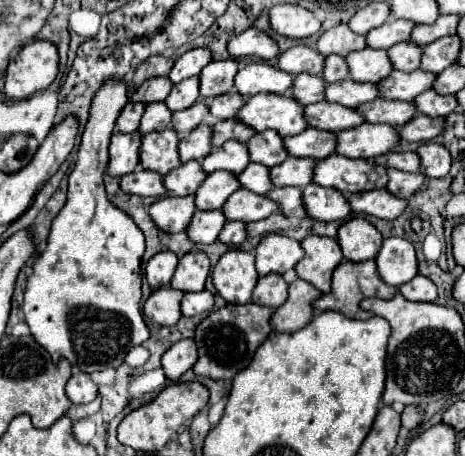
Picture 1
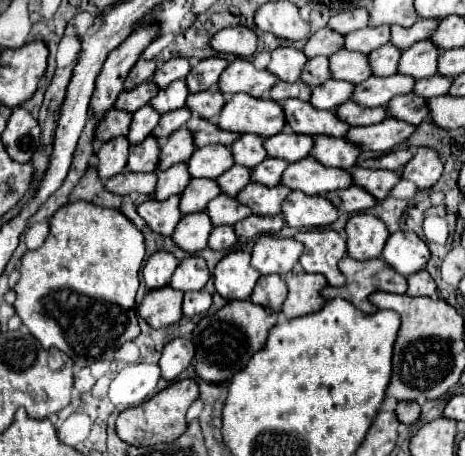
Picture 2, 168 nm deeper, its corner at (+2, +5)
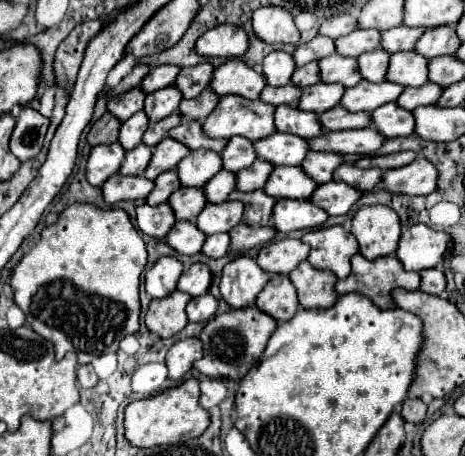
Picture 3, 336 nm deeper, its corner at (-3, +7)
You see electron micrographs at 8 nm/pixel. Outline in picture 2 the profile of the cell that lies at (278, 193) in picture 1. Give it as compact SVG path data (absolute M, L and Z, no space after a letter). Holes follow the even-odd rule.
M248 185L244 187L236 199L250 207L254 215L262 215L262 217L272 217L272 215L280 215L280 207L282 207L282 199L286 199L286 195L290 193L290 189L286 187L264 187L264 185Z

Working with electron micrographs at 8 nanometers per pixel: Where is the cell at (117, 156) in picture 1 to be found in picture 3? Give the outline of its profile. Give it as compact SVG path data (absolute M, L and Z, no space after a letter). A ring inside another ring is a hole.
M119 143L93 147L89 161L87 161L89 183L95 187L103 185L103 181L107 181L111 175L115 175L119 171L123 157L125 157L125 149Z

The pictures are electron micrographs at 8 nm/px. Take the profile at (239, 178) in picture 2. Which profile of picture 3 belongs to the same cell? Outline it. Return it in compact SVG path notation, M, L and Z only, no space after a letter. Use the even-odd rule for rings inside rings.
M221 169L211 181L207 181L203 189L205 189L207 201L223 203L227 195L235 189L235 173L227 173L227 169Z

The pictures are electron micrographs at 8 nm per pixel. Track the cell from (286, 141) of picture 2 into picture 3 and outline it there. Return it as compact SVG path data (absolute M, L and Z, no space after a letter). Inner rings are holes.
M279 131L253 145L257 155L273 165L301 165L303 157L309 153L309 143L305 139Z

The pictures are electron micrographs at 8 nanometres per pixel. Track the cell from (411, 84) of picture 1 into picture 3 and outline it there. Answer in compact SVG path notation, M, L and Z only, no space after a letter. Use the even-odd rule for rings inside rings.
M361 81L359 85L345 91L341 105L349 111L371 113L389 101L397 101L399 95L403 93L403 89L405 89L403 85L395 85L393 81L383 81L383 83Z

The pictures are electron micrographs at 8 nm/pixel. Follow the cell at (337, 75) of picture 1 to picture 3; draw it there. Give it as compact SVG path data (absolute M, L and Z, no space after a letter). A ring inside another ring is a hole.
M311 61L311 63L303 65L303 67L297 67L295 73L293 73L293 77L291 77L291 83L299 85L301 89L307 87L307 85L319 83L319 63Z

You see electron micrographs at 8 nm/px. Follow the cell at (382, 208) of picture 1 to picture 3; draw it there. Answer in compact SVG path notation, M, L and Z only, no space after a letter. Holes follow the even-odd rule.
M329 181L325 185L319 185L317 191L311 195L311 201L325 209L329 215L345 215L359 199L363 193L351 189L349 185Z

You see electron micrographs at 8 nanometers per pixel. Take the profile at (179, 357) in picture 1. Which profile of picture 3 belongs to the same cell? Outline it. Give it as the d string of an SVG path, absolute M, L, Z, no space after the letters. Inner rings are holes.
M183 339L177 341L169 351L165 365L169 369L169 379L171 381L181 381L183 375L193 367L193 361L203 357L203 347L199 339Z

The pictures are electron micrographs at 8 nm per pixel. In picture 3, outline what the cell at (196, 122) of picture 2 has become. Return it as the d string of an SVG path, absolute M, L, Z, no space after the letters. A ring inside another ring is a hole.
M185 119L179 127L171 129L169 135L171 135L173 139L181 141L183 145L187 145L187 147L193 149L193 151L203 147L203 149L211 149L211 151L221 153L223 147L227 145L225 139L211 139L211 137L207 137L207 135L203 133L203 129L201 129L201 123L199 123L199 121L191 121L191 119Z

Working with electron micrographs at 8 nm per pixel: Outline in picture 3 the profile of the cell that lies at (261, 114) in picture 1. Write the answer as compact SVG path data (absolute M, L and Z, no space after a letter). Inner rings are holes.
M235 95L221 97L215 111L205 119L203 131L209 137L223 139L231 139L233 135L251 141L269 137L275 133L275 105Z

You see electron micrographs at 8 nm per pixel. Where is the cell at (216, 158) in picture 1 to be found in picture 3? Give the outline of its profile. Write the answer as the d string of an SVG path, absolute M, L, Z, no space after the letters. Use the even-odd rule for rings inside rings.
M209 149L191 151L177 165L181 185L185 185L185 187L203 187L221 169L223 169L223 163L221 163L219 153L209 151Z

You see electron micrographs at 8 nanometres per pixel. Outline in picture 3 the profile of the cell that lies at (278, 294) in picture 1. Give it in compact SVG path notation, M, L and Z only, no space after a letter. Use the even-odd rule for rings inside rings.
M271 275L263 293L259 293L259 297L257 297L257 307L261 311L269 313L271 317L275 317L279 323L289 321L299 309L297 293L295 293L295 287L291 285L289 277Z

